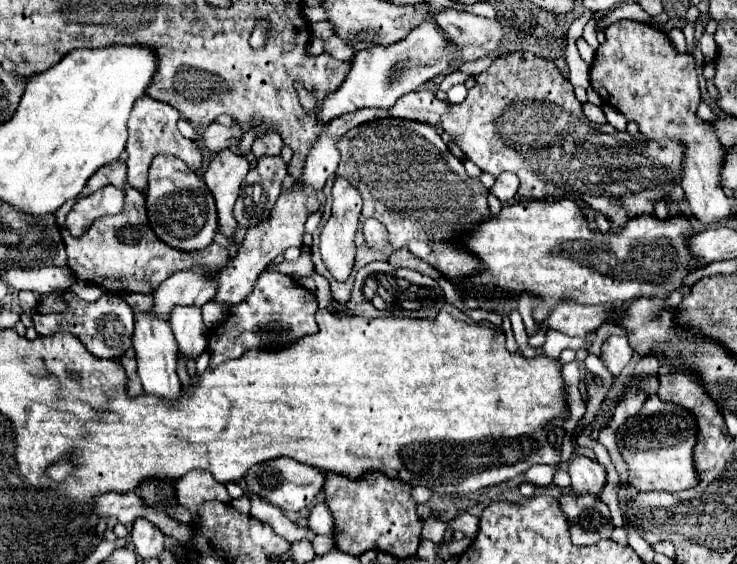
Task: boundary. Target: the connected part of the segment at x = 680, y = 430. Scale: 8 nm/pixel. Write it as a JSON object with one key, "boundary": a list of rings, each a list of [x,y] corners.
{"boundary":[[[650,396],[638,416],[628,418],[616,432],[616,442],[628,464],[628,484],[640,492],[680,492],[698,484],[692,450],[698,438],[696,418],[672,402],[660,402]]]}

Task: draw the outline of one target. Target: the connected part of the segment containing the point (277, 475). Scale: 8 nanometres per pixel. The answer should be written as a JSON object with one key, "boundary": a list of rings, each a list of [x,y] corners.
{"boundary":[[[274,458],[264,464],[256,464],[244,474],[244,480],[250,494],[258,494],[262,500],[278,506],[284,512],[300,512],[318,496],[324,486],[324,474],[320,470],[300,464],[292,458]]]}

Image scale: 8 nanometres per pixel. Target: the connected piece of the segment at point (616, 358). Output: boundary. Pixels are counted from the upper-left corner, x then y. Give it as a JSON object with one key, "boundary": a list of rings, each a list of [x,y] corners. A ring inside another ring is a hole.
{"boundary":[[[610,336],[601,348],[601,359],[604,366],[618,376],[622,372],[622,368],[630,362],[632,358],[632,348],[628,344],[628,338],[622,336]]]}

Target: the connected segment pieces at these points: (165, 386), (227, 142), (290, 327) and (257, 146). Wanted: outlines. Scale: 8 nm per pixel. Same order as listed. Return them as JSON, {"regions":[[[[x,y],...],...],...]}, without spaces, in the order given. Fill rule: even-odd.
{"regions":[[[[134,310],[134,338],[132,344],[136,348],[136,360],[138,360],[138,376],[142,380],[144,392],[156,394],[162,398],[178,398],[182,388],[180,380],[176,374],[176,358],[178,358],[178,348],[176,340],[172,336],[172,328],[166,320],[154,320],[154,316],[148,316],[148,312]]],[[[214,122],[202,132],[200,144],[204,144],[210,152],[220,152],[226,148],[238,146],[242,136],[244,136],[244,128],[240,128],[240,124],[234,122],[230,128],[226,128],[226,126],[220,126]]],[[[264,270],[254,284],[250,296],[240,302],[238,306],[230,306],[228,318],[210,332],[208,336],[208,350],[210,350],[210,364],[218,366],[230,358],[230,354],[242,354],[254,346],[286,346],[302,336],[314,334],[318,330],[314,322],[314,314],[318,310],[316,296],[300,286],[286,274]]],[[[260,132],[260,136],[254,140],[252,144],[252,152],[256,158],[264,156],[264,154],[270,154],[270,156],[278,156],[280,154],[280,148],[282,148],[282,138],[278,132]]]]}

